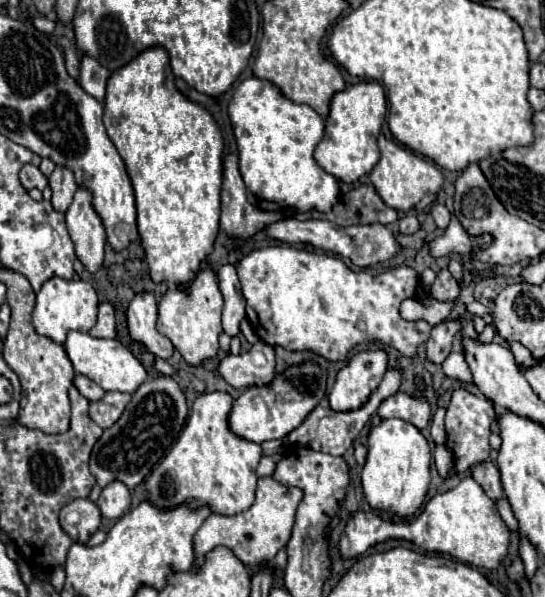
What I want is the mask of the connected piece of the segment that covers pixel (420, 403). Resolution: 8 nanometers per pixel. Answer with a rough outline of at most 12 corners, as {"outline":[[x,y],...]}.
{"outline":[[397,392],[381,402],[381,418],[403,418],[423,430],[431,422],[425,396]]}

